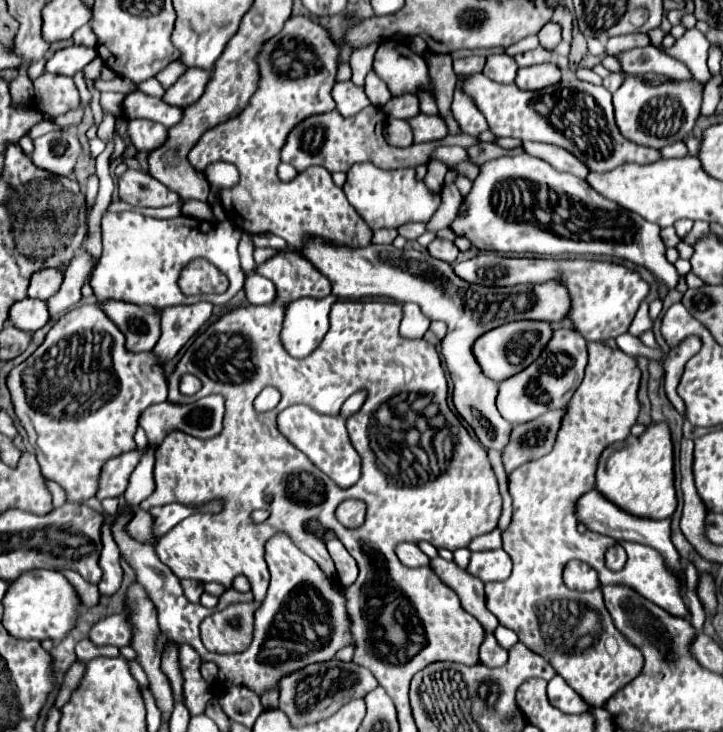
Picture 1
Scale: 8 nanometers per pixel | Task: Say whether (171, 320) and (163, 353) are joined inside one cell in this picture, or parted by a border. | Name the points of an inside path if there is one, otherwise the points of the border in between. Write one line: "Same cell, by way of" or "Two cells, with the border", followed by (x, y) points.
Same cell, by way of (167, 337)

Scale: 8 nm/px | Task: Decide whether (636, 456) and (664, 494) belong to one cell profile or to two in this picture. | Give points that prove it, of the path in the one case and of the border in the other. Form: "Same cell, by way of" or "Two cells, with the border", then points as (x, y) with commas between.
Same cell, by way of (649, 474)

